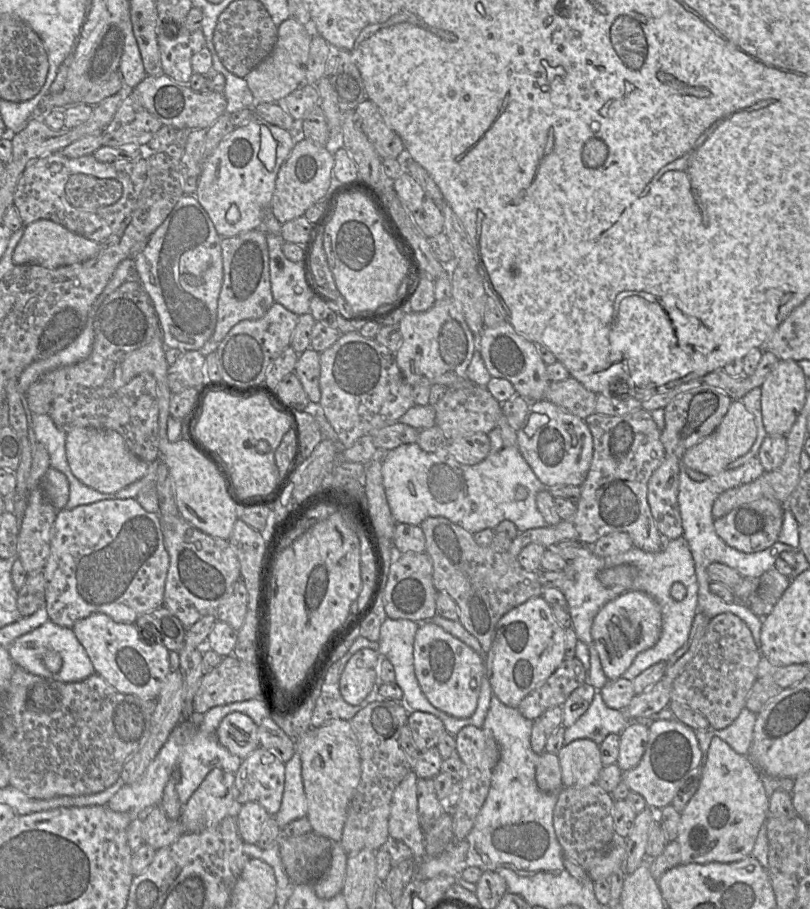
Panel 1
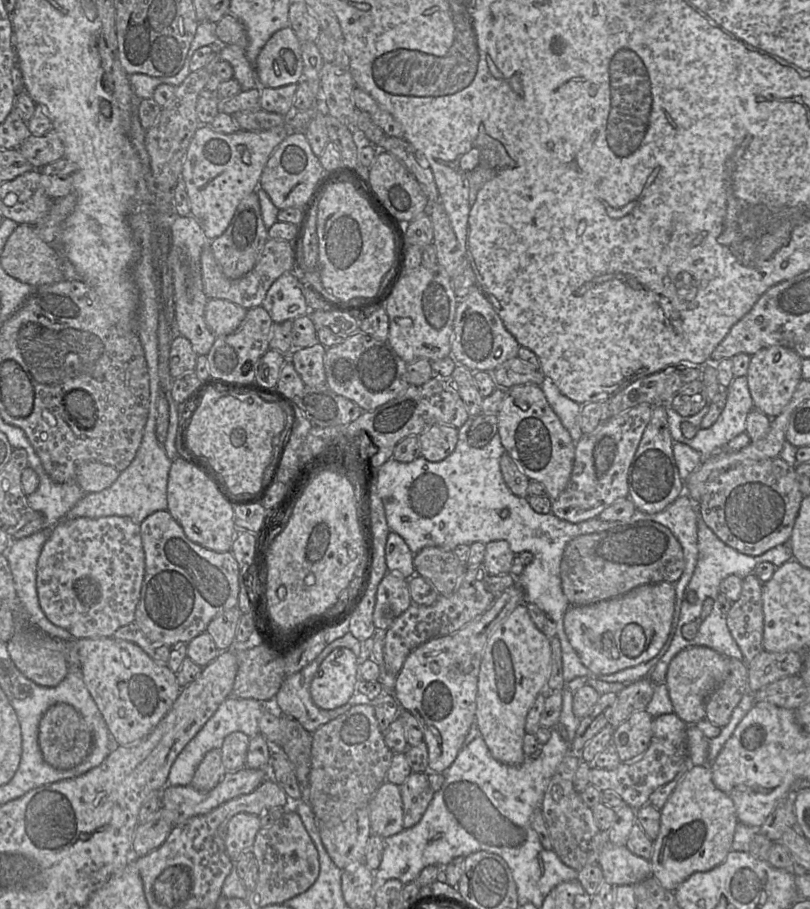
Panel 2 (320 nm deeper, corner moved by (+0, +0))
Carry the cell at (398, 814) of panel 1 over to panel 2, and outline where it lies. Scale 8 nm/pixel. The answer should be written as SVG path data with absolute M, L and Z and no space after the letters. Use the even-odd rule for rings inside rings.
M385 781L369 804L372 834L383 838L401 832L403 827L403 803L398 785Z

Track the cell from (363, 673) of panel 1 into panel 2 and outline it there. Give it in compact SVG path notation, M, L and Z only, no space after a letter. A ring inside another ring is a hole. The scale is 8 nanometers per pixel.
M348 648L334 649L321 663L310 692L313 702L325 710L347 704L357 691L357 657Z

